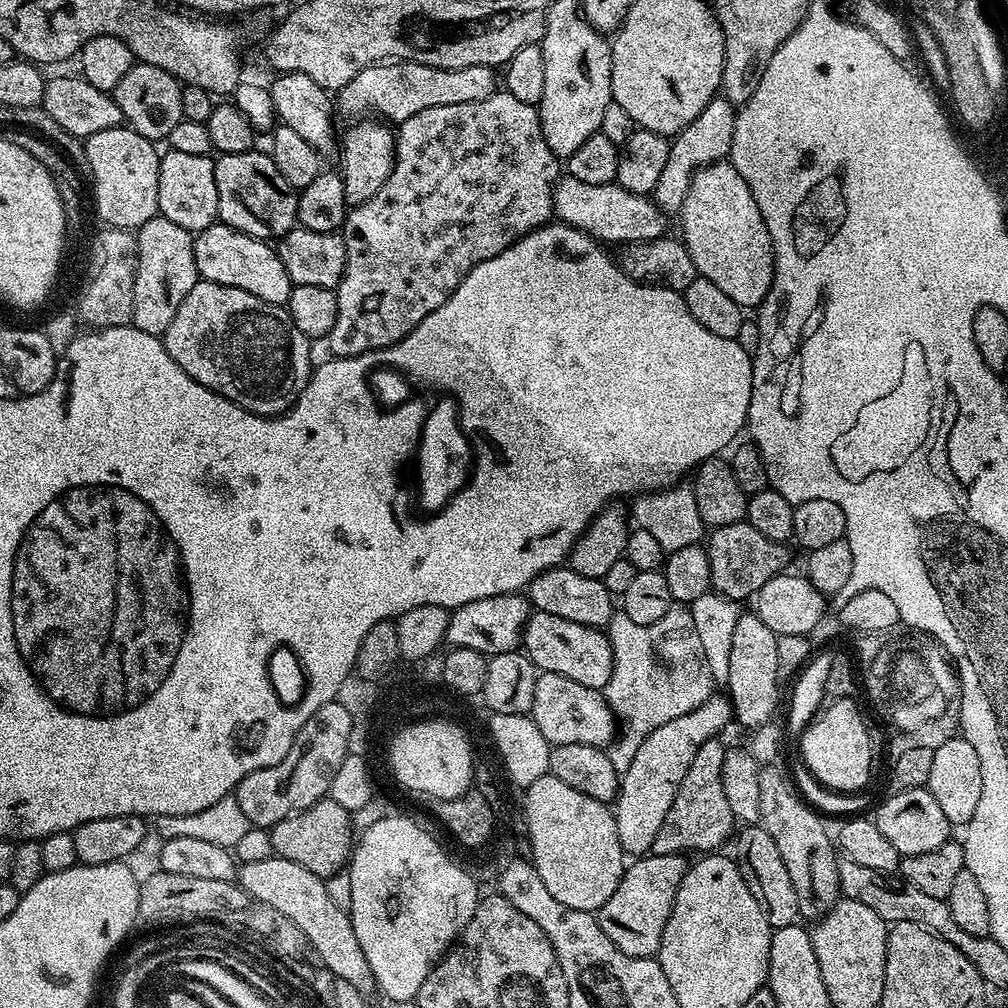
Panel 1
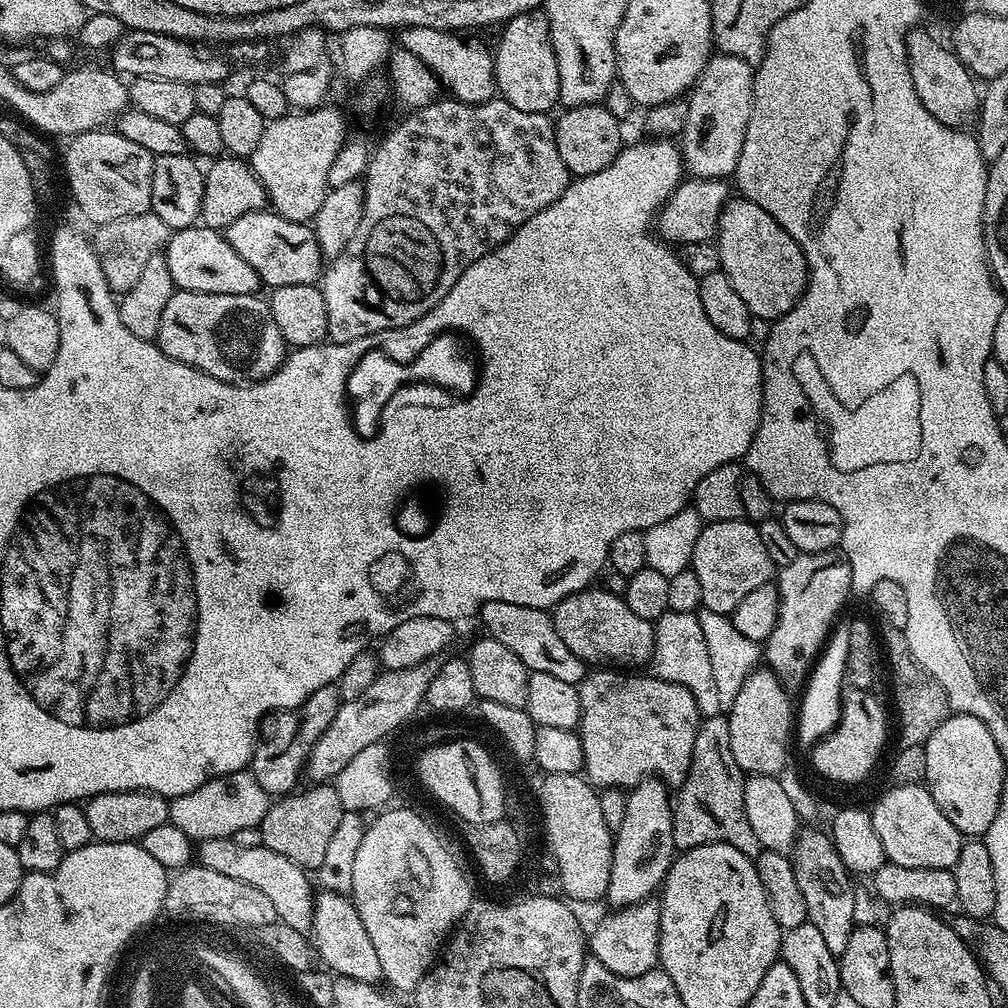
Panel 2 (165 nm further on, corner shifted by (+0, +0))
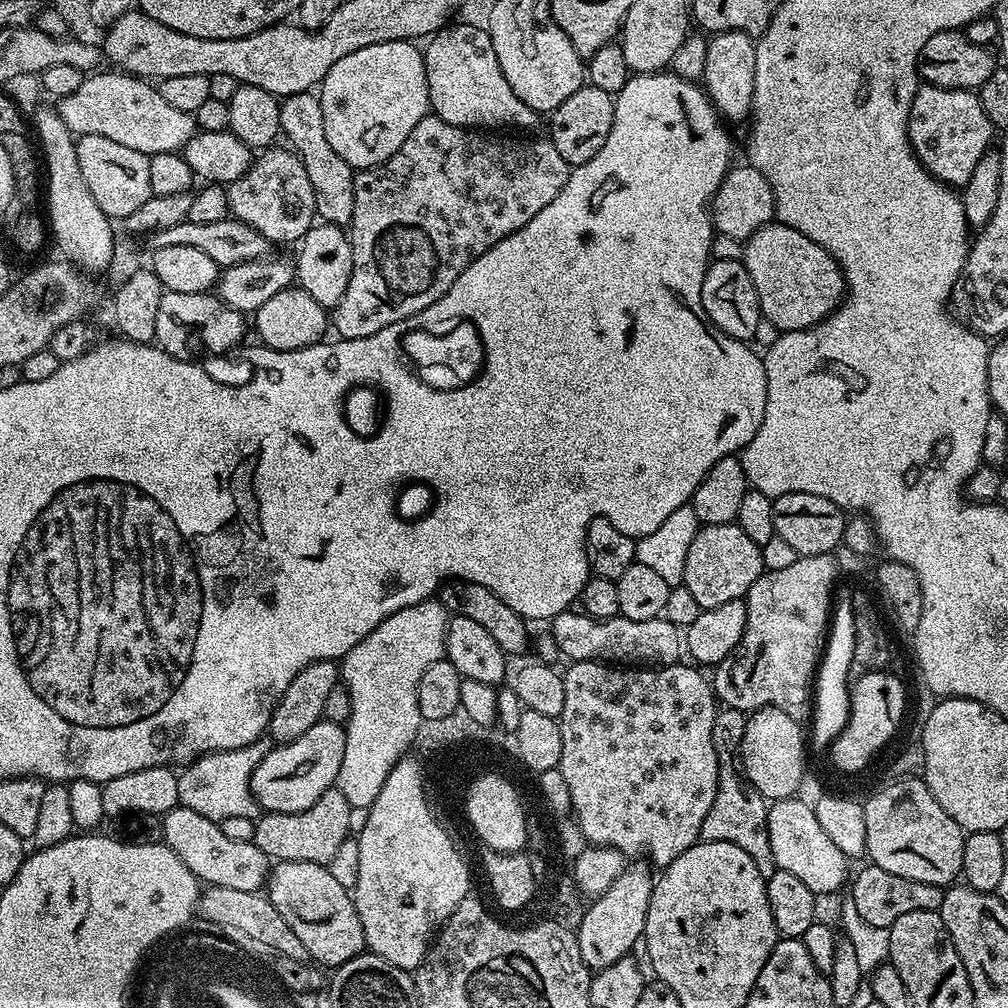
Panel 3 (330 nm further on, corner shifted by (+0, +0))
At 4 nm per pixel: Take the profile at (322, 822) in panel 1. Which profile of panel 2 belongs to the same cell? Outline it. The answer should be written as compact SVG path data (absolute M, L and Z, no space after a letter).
M316 782L305 792L293 791L291 794L273 799L266 810L266 818L262 818L259 829L262 844L274 850L274 854L282 854L282 858L290 858L298 867L315 870L324 861L325 851L334 834L338 822L342 822L344 807L342 798L338 798L335 783Z

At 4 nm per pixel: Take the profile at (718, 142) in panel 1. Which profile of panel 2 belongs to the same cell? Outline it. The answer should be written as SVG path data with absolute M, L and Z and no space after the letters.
M713 55L686 96L688 109L678 147L687 175L698 180L728 178L735 173L752 113L753 65L740 58Z

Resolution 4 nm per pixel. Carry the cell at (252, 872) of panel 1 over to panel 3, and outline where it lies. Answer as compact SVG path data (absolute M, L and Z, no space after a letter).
M174 807L165 812L164 839L184 865L195 874L197 880L204 886L230 886L230 890L246 890L260 892L265 887L270 875L270 861L262 850L251 840L235 841L225 835L217 821L202 818L189 808Z

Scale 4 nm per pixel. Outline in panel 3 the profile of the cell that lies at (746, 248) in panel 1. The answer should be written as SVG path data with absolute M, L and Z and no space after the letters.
M779 222L764 224L752 231L751 236L744 240L742 262L750 274L750 282L754 282L754 290L758 290L761 317L767 323L769 320L780 332L813 328L818 322L832 315L846 295L844 272L840 269L840 263L825 248L818 246L818 242L810 242L806 234Z

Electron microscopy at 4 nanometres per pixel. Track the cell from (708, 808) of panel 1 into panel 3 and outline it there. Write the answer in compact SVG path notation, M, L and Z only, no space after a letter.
M721 707L714 718L714 750L718 754L720 769L718 770L718 794L714 794L714 806L710 806L710 814L706 814L706 822L702 822L701 837L714 842L730 842L738 846L738 850L746 850L750 858L758 866L765 878L776 873L774 850L770 850L770 834L768 833L768 805L758 790L754 790L751 782L744 777L740 766L740 739L746 730L748 716L733 708Z

